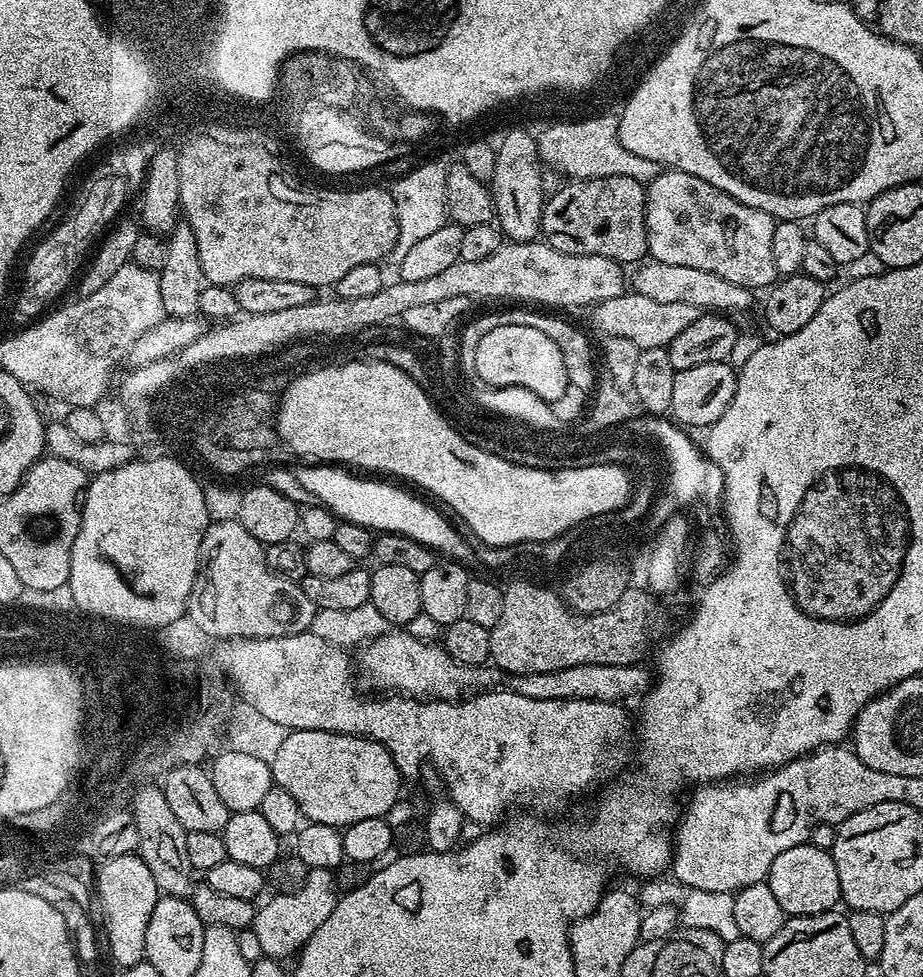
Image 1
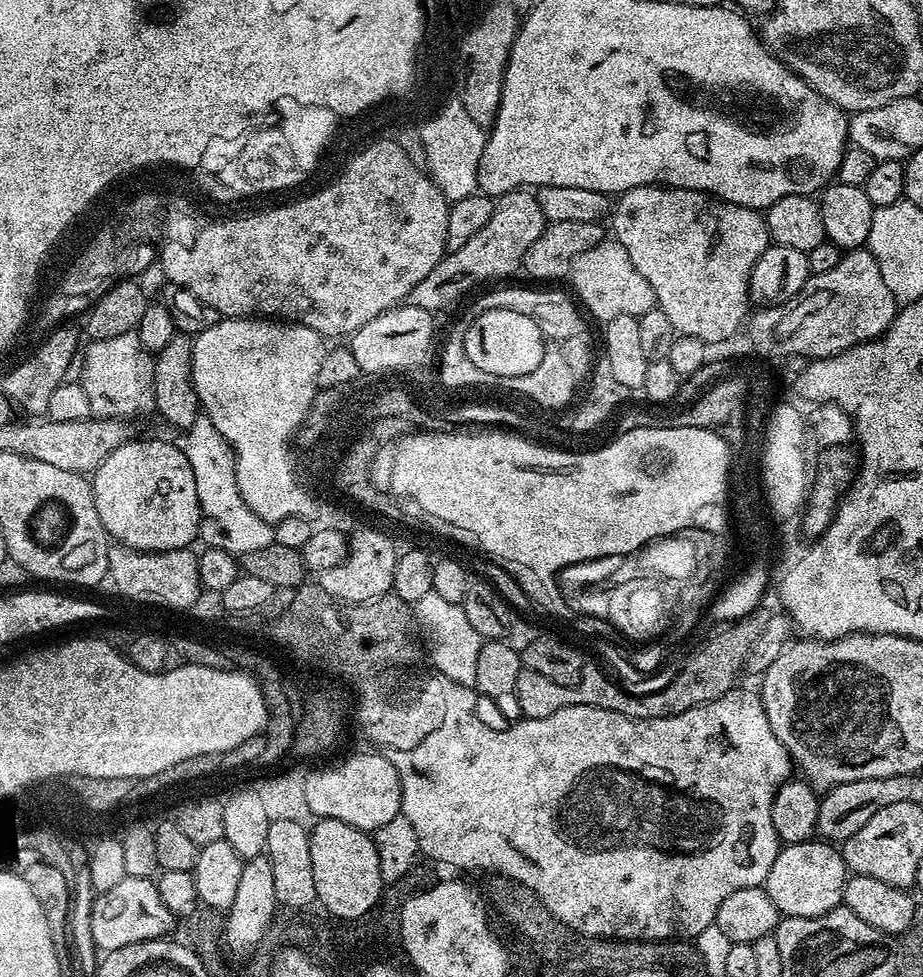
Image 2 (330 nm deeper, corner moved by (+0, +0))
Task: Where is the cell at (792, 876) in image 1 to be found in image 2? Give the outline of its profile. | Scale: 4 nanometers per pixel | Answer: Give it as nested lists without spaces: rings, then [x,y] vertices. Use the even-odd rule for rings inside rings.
[[[813,838],[797,844],[785,844],[770,866],[770,874],[763,882],[763,889],[774,906],[784,916],[821,916],[831,908],[841,907],[844,899],[844,883],[849,871],[844,867],[844,858],[831,843]]]

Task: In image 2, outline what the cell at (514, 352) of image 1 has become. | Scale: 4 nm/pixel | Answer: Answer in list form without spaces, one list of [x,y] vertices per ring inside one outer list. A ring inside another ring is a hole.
[[[486,310],[469,324],[465,336],[466,357],[479,370],[492,375],[528,375],[531,371],[538,370],[538,362],[542,362],[545,345],[546,337],[538,330],[534,318],[526,318],[526,314],[518,314],[515,310]]]

